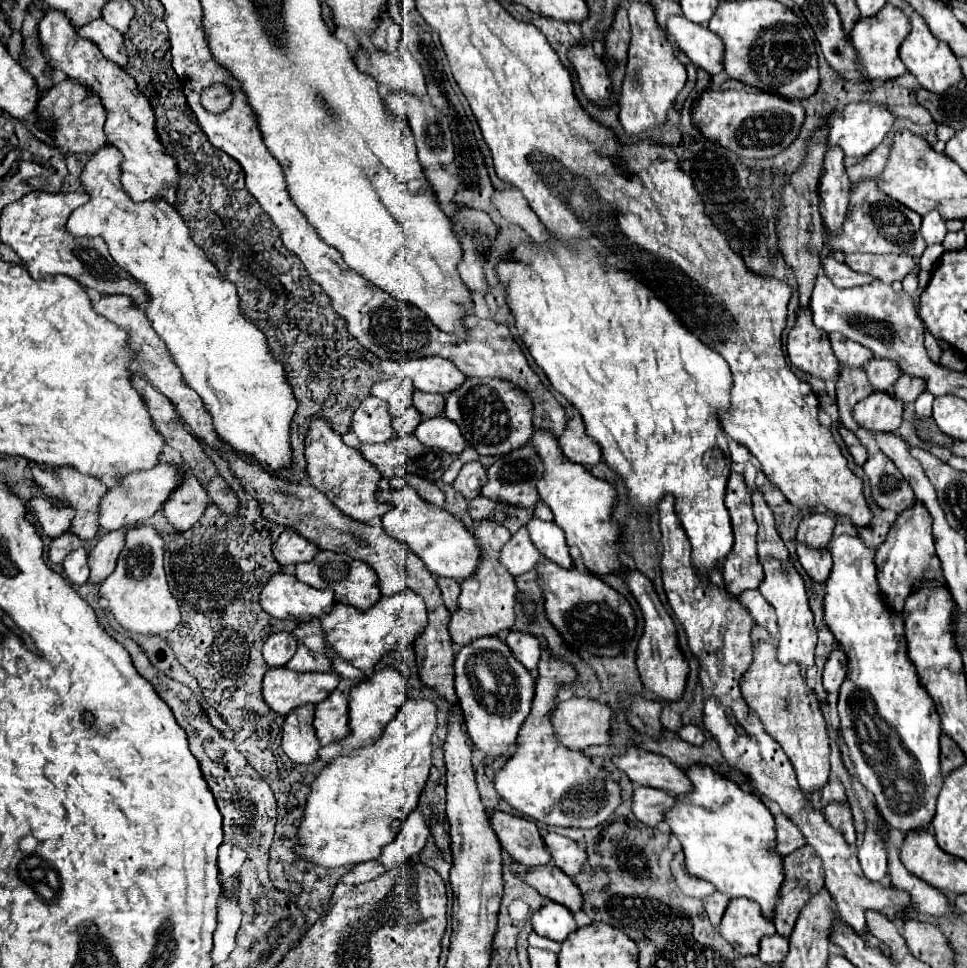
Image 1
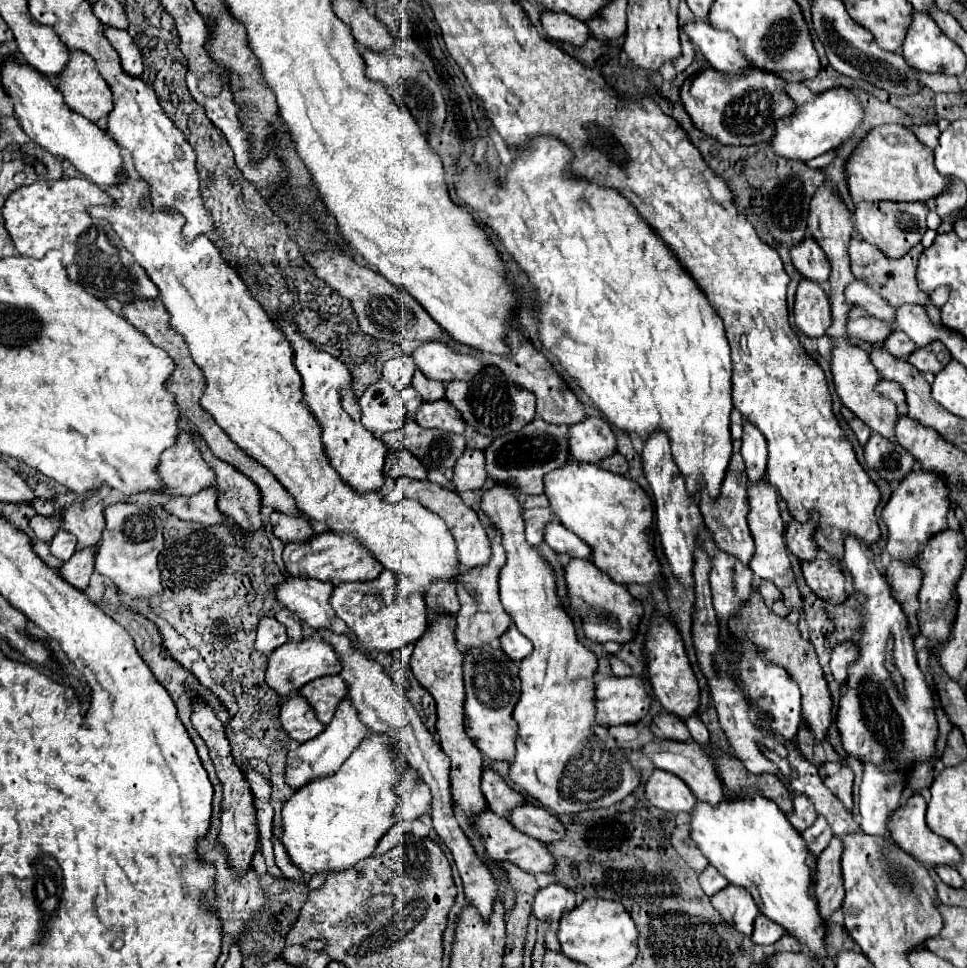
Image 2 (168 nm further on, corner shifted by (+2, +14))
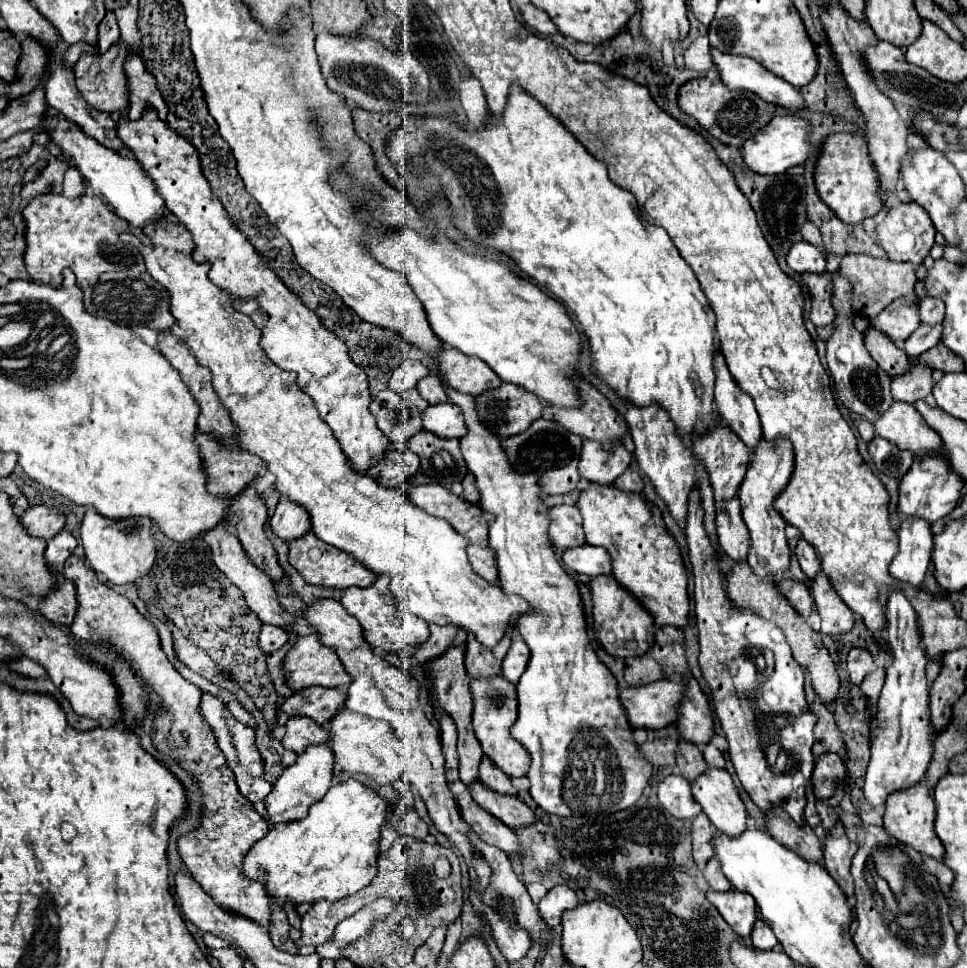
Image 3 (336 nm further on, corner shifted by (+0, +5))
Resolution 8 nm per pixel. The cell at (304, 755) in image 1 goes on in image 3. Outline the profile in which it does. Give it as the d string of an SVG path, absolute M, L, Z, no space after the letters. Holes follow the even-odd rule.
M290 717L286 723L286 735L282 739L282 745L284 749L290 749L300 755L306 747L326 743L328 739L328 731L314 723L310 717Z

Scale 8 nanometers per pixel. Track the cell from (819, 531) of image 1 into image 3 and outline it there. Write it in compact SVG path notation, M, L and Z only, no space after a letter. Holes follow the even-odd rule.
M800 539L798 545L796 545L796 557L798 557L798 563L800 563L802 571L804 571L810 579L814 579L814 575L820 573L818 557L814 555L814 549L812 549L806 541L802 541L802 539Z

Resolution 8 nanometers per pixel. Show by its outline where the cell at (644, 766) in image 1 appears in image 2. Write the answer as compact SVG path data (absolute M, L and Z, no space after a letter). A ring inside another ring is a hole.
M672 740L650 742L644 746L642 754L650 756L650 760L654 762L656 768L680 776L698 800L708 802L710 806L718 806L724 800L724 784L716 772L714 758L700 744L696 744L696 742L672 742Z

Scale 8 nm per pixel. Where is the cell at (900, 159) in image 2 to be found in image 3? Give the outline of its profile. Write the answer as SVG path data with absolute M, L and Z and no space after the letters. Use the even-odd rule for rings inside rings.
M836 133L830 135L822 147L822 155L816 163L816 173L814 173L818 195L846 223L862 223L866 217L874 217L886 211L878 195L882 193L880 177L874 163L870 161L872 159L864 133Z

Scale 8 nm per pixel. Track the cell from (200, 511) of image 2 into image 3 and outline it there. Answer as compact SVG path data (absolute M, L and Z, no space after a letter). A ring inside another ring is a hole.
M220 521L218 527L214 527L214 529L210 529L210 531L204 531L200 539L206 541L208 545L214 545L214 549L216 549L216 555L214 555L216 567L218 567L236 587L242 589L248 607L254 609L254 613L258 615L258 619L260 619L262 623L270 623L270 625L276 625L276 627L286 629L286 627L290 625L290 621L296 619L296 615L286 613L286 611L278 605L272 579L270 579L264 571L260 571L260 569L244 555L244 549L242 549L240 541L238 541L238 539L234 537L234 533L230 533L230 529L228 529L228 521L224 521L224 523Z

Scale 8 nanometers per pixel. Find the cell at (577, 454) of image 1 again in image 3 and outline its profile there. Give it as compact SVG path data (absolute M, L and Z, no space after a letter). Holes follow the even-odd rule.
M584 441L578 471L592 483L610 485L628 469L630 459L630 451L620 441L612 441L608 449L598 441Z

